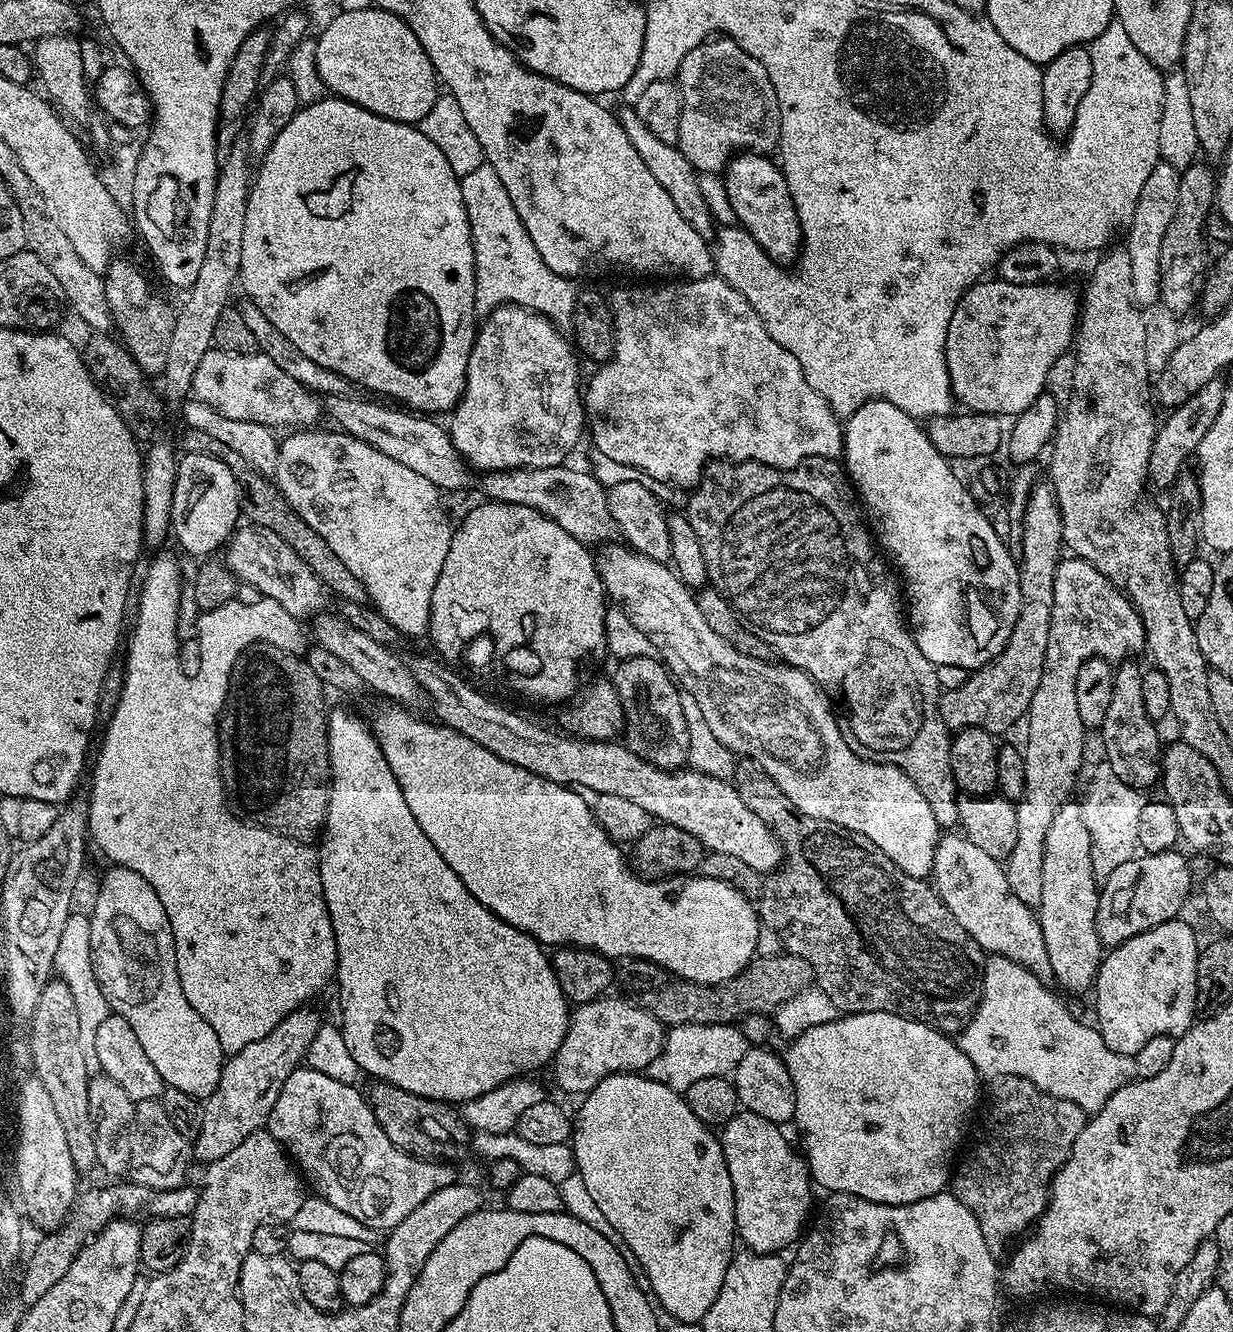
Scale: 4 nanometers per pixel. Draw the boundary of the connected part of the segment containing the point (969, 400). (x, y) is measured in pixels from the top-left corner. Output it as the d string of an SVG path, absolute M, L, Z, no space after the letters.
M984 278L981 279L979 282L972 285L971 288L968 289L967 292L964 293L964 297L959 300L956 304L956 309L954 310L954 318L950 318L950 322L948 323L948 333L946 334L946 350L944 353L946 354L946 366L948 367L948 373L950 374L950 382L952 383L952 394L953 397L957 401L960 400L964 403L963 407L970 412L984 412L987 416L998 416L1001 418L1015 418L1020 415L1022 410L1026 410L1030 405L1033 404L1034 401L1038 399L1040 395L1045 391L1044 383L1048 380L1048 371L1051 370L1052 367L1056 364L1056 359L1059 358L1060 355L1063 354L1064 351L1069 351L1070 345L1073 343L1074 340L1074 333L1078 327L1078 300L1076 304L1076 300L1072 297L1072 292L1068 288L1059 288L1056 285L1056 282L1041 282L1038 284L1008 284L1006 281L999 279L999 278Z

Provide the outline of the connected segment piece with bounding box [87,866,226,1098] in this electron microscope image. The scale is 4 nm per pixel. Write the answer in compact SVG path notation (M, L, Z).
M123 866L109 869L100 880L100 893L92 904L92 920L87 921L92 969L100 984L99 995L112 1007L109 1009L115 1015L130 1022L130 1030L134 1030L142 1050L146 1050L150 1062L154 1062L154 1070L162 1074L167 1087L177 1088L197 1098L211 1097L220 1081L226 1054L210 1022L206 1022L206 1018L202 1018L202 1014L186 1002L186 994L182 994L182 982L178 978L176 965L176 943L166 910L154 886L150 886L142 874Z

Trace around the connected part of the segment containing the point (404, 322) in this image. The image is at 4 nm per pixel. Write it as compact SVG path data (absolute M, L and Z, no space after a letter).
M320 98L307 106L301 107L296 113L296 117L284 127L282 134L278 134L276 141L263 153L264 165L261 166L260 173L258 171L255 173L254 183L251 185L248 194L246 230L242 234L242 266L240 267L239 287L244 287L243 295L252 300L254 306L258 306L258 310L262 310L262 314L266 314L266 318L270 318L270 322L274 322L276 329L286 338L290 338L290 342L294 342L294 346L298 346L298 350L302 350L302 354L306 354L306 358L310 358L310 362L316 362L318 366L324 366L326 370L332 370L340 376L344 376L360 388L362 386L369 388L372 392L381 392L382 395L397 400L397 402L392 402L411 410L413 413L436 414L432 412L444 411L447 413L459 403L461 393L464 391L467 362L471 356L472 345L476 343L478 331L478 319L475 316L475 262L474 250L472 249L472 231L466 214L466 206L462 202L459 179L456 172L450 170L450 162L446 162L446 154L442 154L442 150L438 150L438 146L434 146L434 142L430 142L430 138L426 138L426 134L422 134L419 127L403 124L397 120L387 120L362 106L351 104L349 100L327 99L321 100Z

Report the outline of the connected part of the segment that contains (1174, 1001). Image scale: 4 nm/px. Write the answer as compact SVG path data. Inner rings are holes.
M1184 918L1162 922L1162 926L1154 926L1111 949L1101 959L1094 981L1094 1024L1106 1046L1118 1054L1135 1056L1150 1038L1183 1036L1197 1019L1196 963L1199 957L1196 932Z

